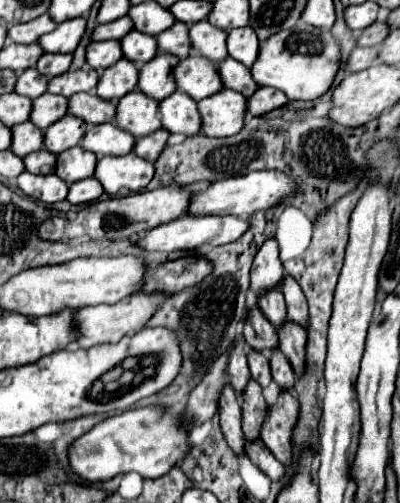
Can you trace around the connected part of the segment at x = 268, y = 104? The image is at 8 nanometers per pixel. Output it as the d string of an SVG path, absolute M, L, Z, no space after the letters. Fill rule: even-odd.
M259 87L255 97L249 99L249 113L259 117L265 113L271 113L275 109L281 109L289 103L289 99L285 97L285 93L279 93L279 89L271 89L271 87Z

